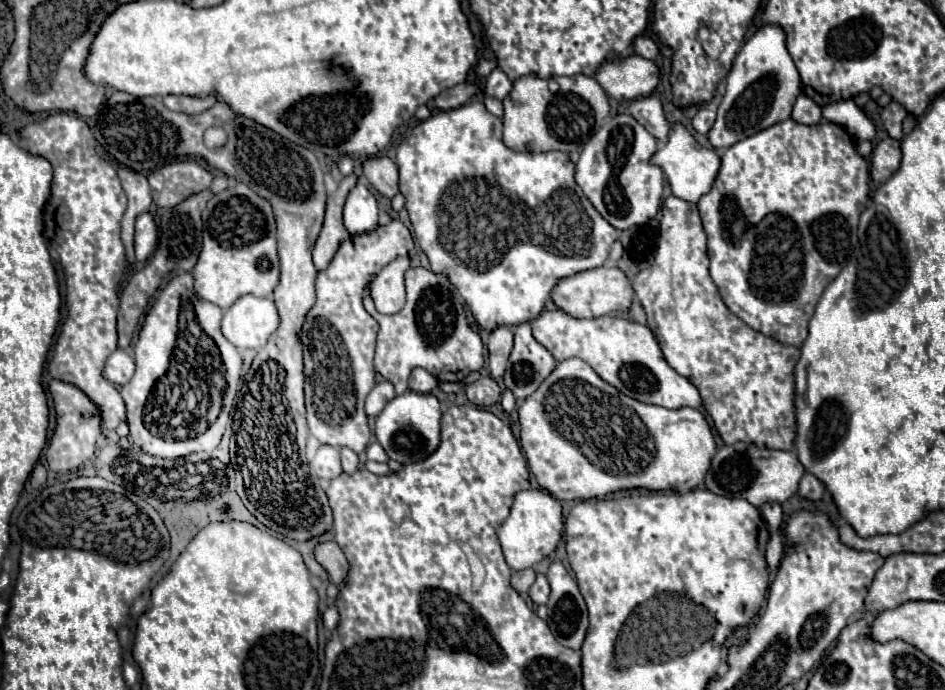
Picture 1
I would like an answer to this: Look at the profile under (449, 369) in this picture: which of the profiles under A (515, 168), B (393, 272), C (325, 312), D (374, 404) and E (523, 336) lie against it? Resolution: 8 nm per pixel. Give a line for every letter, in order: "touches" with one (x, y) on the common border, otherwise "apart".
A: touches (454, 287)
B: touches (405, 293)
C: touches (375, 346)
D: touches (391, 382)
E: apart

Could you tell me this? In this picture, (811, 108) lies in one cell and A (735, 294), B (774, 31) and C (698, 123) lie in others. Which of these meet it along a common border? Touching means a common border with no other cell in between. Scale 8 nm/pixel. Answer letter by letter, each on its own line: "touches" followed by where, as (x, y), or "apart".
A: touches (806, 124)
B: touches (793, 105)
C: apart

